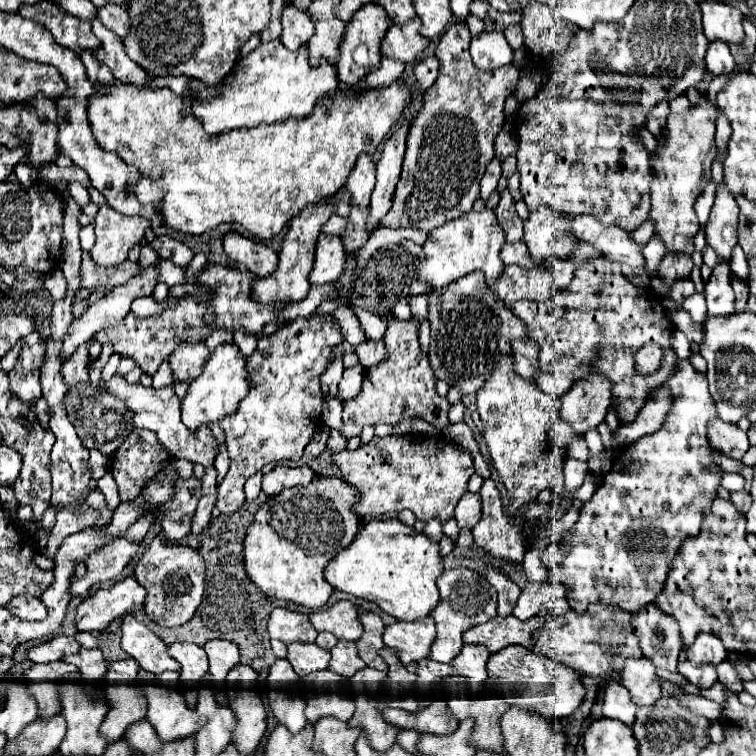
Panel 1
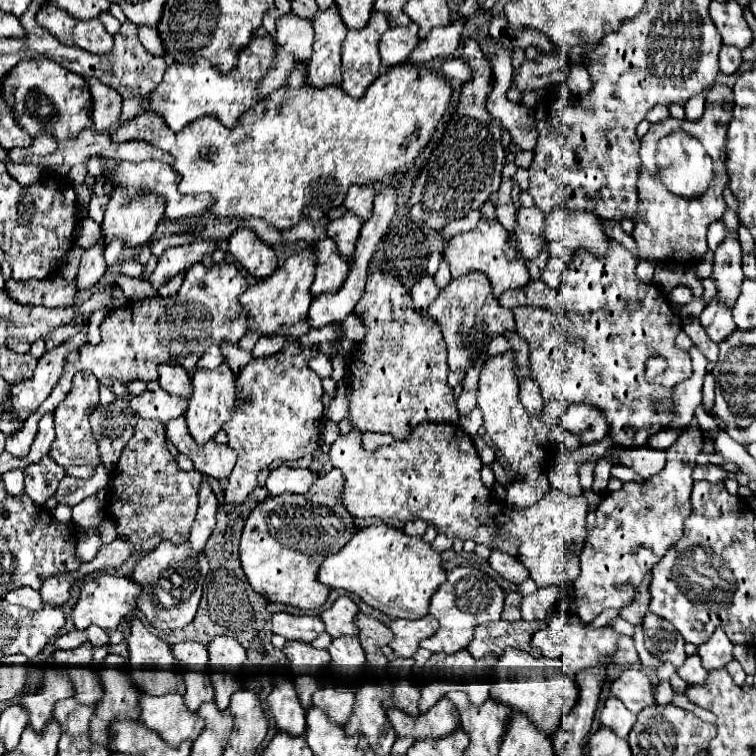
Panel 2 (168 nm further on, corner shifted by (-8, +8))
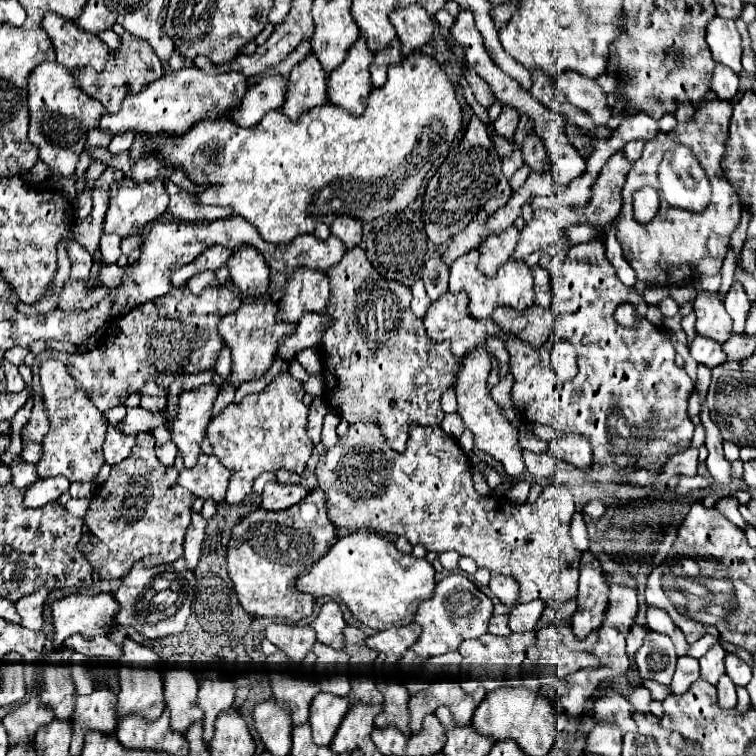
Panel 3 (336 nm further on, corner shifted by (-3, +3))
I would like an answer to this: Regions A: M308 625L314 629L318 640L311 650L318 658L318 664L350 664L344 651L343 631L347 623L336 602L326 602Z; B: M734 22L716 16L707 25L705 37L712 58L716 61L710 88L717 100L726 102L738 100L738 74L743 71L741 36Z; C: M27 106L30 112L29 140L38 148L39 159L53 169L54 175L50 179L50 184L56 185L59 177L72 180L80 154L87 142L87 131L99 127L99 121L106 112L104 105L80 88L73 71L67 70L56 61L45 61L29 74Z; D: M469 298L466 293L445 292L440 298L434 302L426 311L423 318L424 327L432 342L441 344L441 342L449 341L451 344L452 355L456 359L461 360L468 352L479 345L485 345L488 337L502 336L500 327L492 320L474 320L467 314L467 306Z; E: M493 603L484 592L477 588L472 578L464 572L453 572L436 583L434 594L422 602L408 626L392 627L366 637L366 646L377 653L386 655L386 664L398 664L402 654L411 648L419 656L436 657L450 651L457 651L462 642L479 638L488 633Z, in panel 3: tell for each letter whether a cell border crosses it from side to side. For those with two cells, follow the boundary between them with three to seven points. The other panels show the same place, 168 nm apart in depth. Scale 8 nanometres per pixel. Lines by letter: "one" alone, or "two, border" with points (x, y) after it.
A: two, border (317, 642), (320, 641), (336, 649), (343, 649)
B: two, border (716, 63), (722, 63), (737, 75)
C: one
D: one
E: two, border (412, 621), (419, 627), (420, 632), (411, 647)

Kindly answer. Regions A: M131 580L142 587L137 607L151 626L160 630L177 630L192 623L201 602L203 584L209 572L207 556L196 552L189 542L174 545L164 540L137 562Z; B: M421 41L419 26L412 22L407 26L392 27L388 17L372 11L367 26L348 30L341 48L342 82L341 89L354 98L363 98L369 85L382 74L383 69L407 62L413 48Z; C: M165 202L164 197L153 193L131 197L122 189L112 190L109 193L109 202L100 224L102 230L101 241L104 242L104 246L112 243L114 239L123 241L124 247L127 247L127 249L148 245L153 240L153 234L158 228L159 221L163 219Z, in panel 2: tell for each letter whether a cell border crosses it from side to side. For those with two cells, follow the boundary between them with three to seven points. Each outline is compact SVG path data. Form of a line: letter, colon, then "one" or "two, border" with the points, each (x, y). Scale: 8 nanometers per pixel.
A: one
B: two, border (391, 27), (380, 37), (377, 43), (383, 68)
C: one

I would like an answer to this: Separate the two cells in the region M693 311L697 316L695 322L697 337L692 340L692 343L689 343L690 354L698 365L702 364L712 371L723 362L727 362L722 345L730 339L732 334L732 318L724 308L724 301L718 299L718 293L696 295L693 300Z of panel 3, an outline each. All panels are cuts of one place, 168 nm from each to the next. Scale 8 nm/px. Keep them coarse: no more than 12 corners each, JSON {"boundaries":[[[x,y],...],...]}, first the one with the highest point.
{"boundaries":[[[718,293],[693,300],[696,334],[723,345],[733,322]],[[697,336],[689,343],[698,365],[710,371],[726,361],[722,345]]]}

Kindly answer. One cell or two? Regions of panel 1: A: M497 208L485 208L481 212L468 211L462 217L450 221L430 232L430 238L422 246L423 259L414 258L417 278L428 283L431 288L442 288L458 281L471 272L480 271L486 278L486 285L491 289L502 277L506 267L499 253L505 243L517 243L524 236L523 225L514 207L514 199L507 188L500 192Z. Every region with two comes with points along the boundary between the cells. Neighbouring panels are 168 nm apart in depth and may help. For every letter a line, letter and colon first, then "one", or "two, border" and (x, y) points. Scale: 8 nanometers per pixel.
A: two, border (494, 211), (495, 220), (502, 229), (506, 242)

